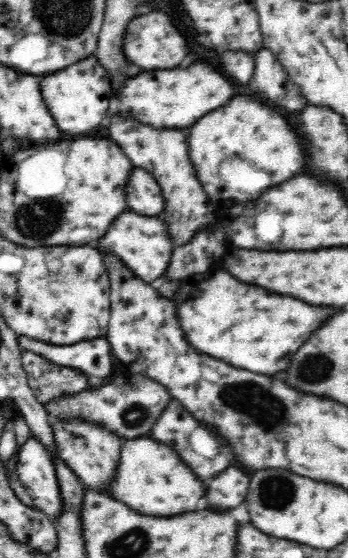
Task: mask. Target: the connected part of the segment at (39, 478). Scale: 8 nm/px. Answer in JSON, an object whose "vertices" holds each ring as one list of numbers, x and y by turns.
{"vertices":[[29,438,19,452,18,472,33,506,52,518,63,514,63,497,55,466,48,450,38,440]]}

